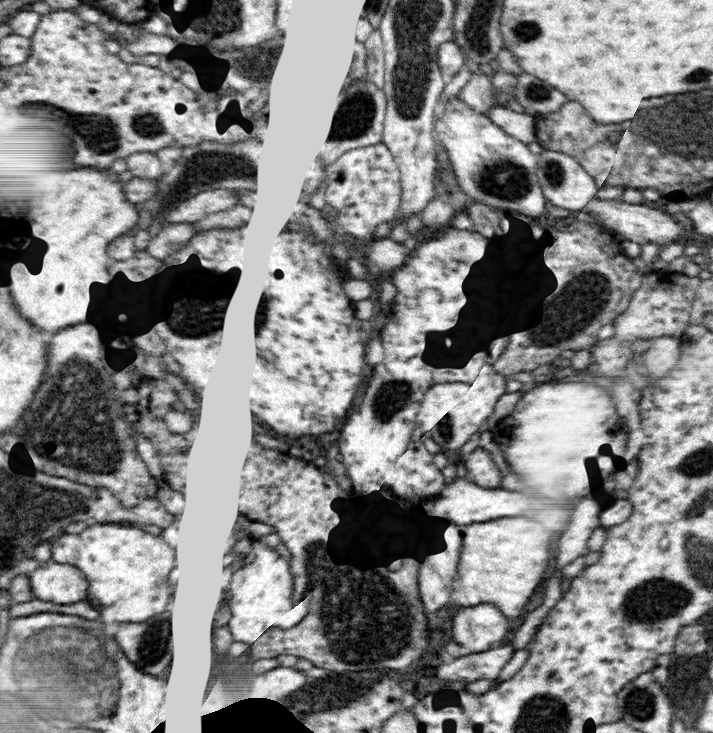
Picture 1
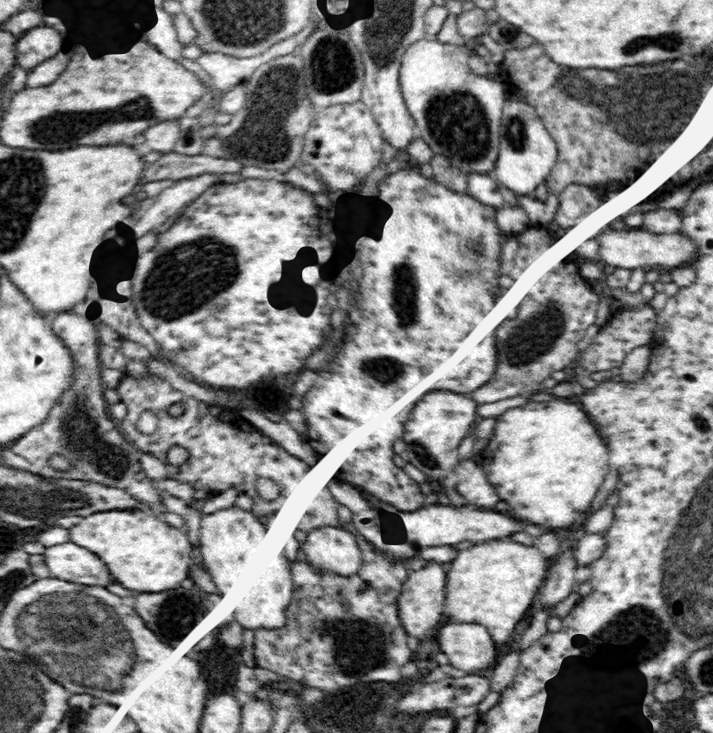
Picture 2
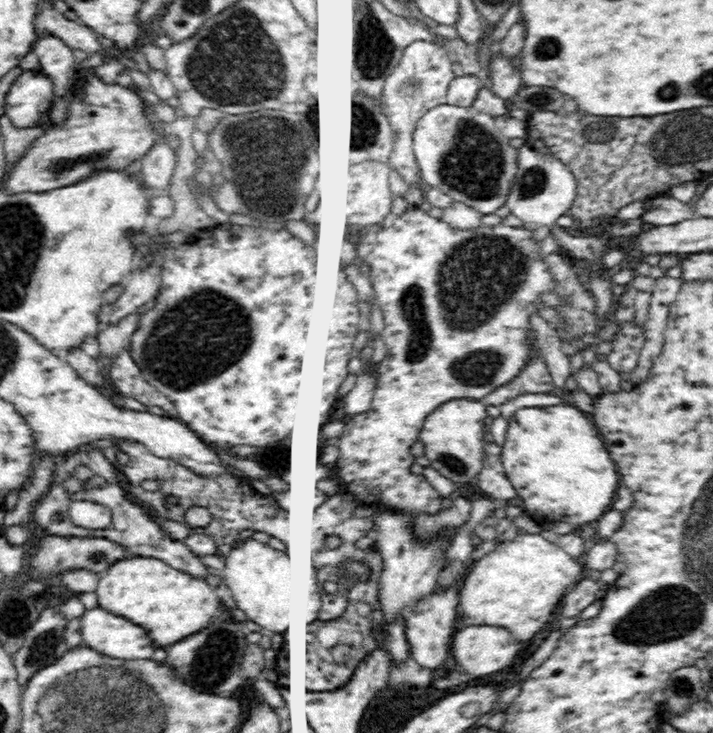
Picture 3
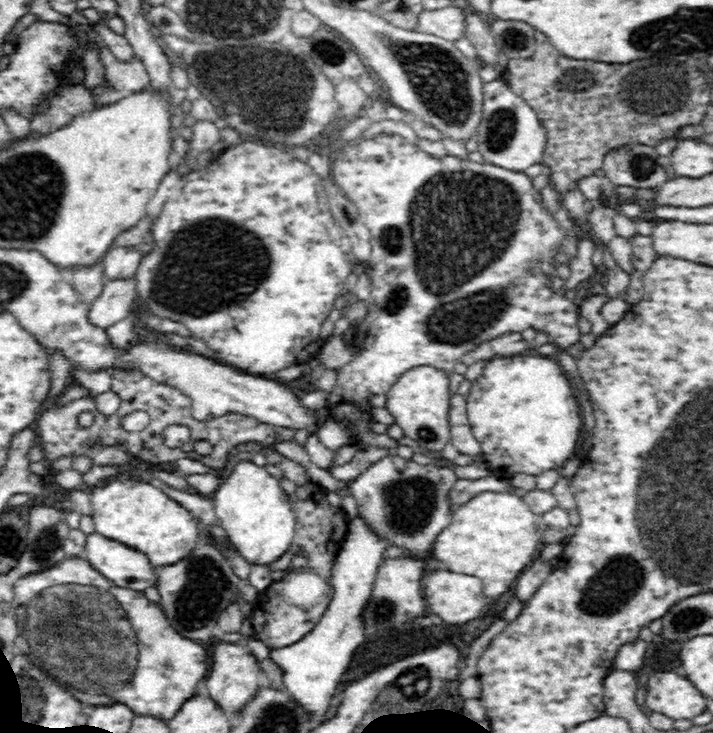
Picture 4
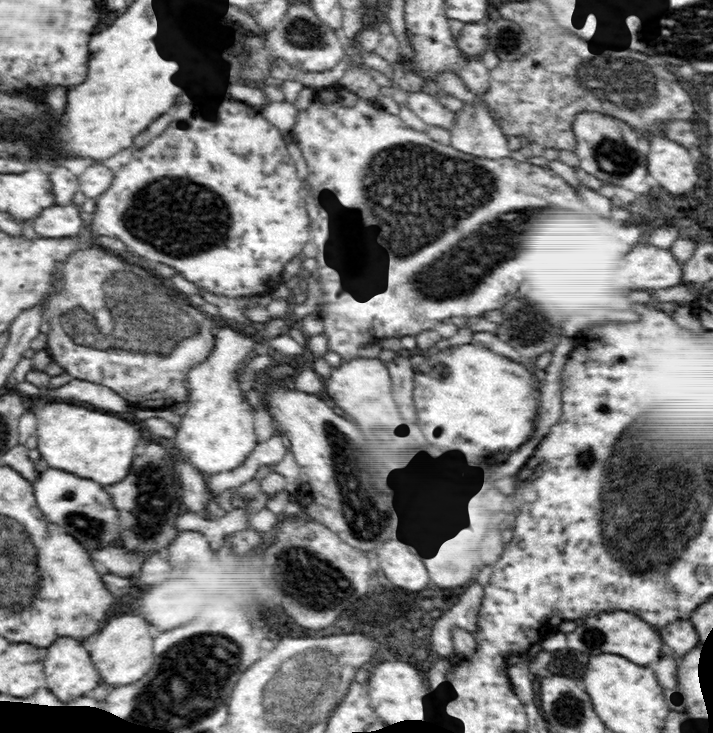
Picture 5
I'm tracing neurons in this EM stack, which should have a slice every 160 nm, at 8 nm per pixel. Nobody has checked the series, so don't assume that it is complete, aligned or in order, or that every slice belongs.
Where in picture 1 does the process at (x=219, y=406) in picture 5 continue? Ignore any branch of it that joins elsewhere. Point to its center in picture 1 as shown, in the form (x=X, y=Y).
(x=261, y=593)

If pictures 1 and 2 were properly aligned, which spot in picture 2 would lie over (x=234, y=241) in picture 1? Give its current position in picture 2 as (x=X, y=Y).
(x=231, y=219)

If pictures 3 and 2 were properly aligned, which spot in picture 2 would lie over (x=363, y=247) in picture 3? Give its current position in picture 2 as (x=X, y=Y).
(x=346, y=186)

